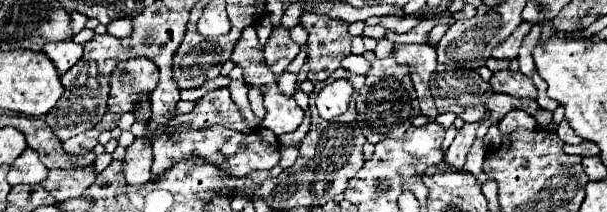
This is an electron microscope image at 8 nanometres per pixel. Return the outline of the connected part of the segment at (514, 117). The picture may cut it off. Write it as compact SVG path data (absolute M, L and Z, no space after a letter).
M513 109L509 111L501 121L499 121L499 131L501 131L501 143L507 147L507 139L509 135L519 129L519 127L525 127L525 129L537 129L537 121L533 115L527 115L525 111L519 111L519 109Z

